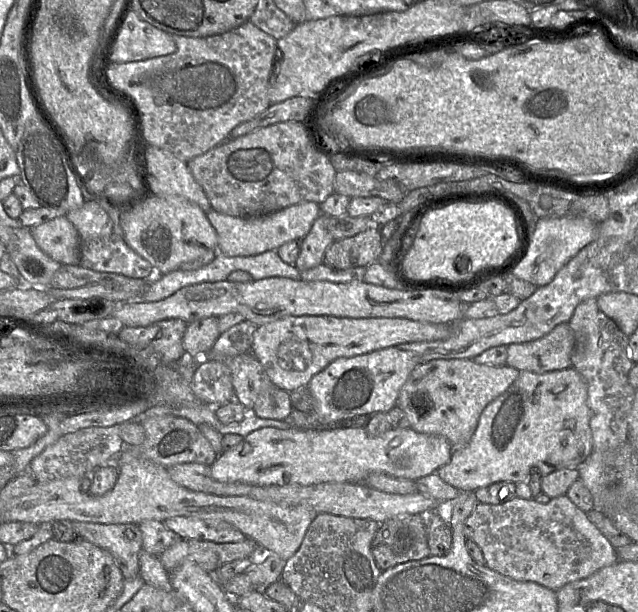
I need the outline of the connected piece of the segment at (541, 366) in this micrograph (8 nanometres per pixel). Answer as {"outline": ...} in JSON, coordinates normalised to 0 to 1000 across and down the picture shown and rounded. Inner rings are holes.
{"outline":[[[879,528],[846,554],[799,562],[793,596],[842,611],[895,601],[898,564],[892,528]]]}

